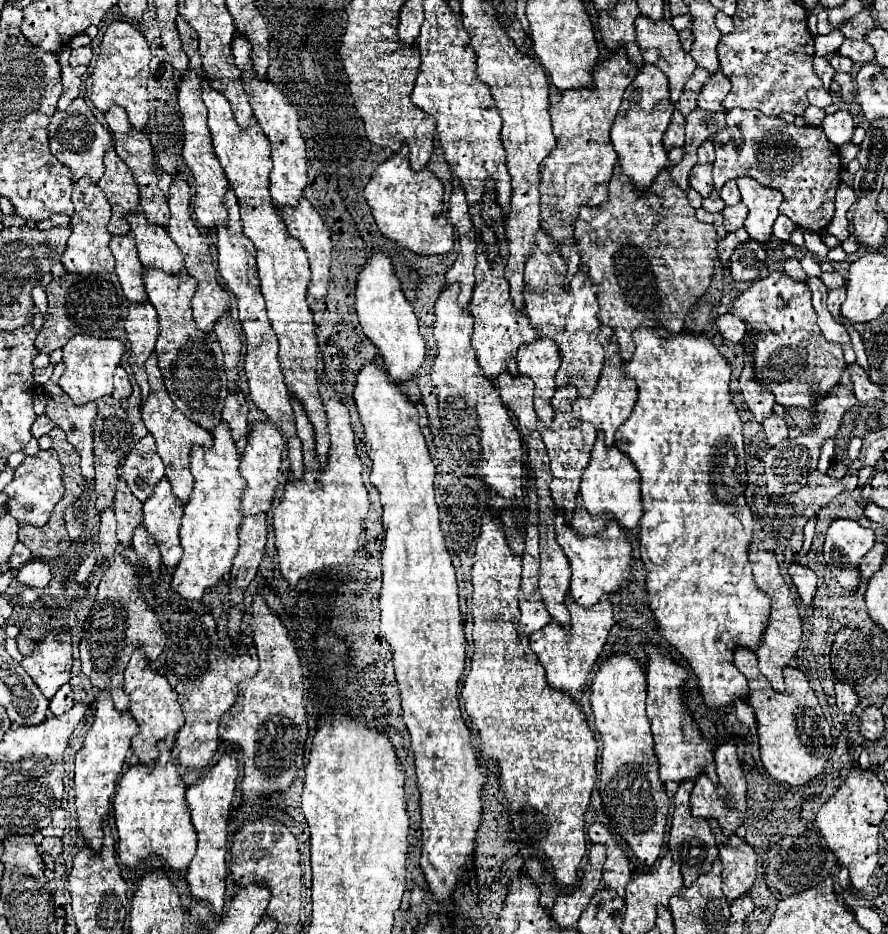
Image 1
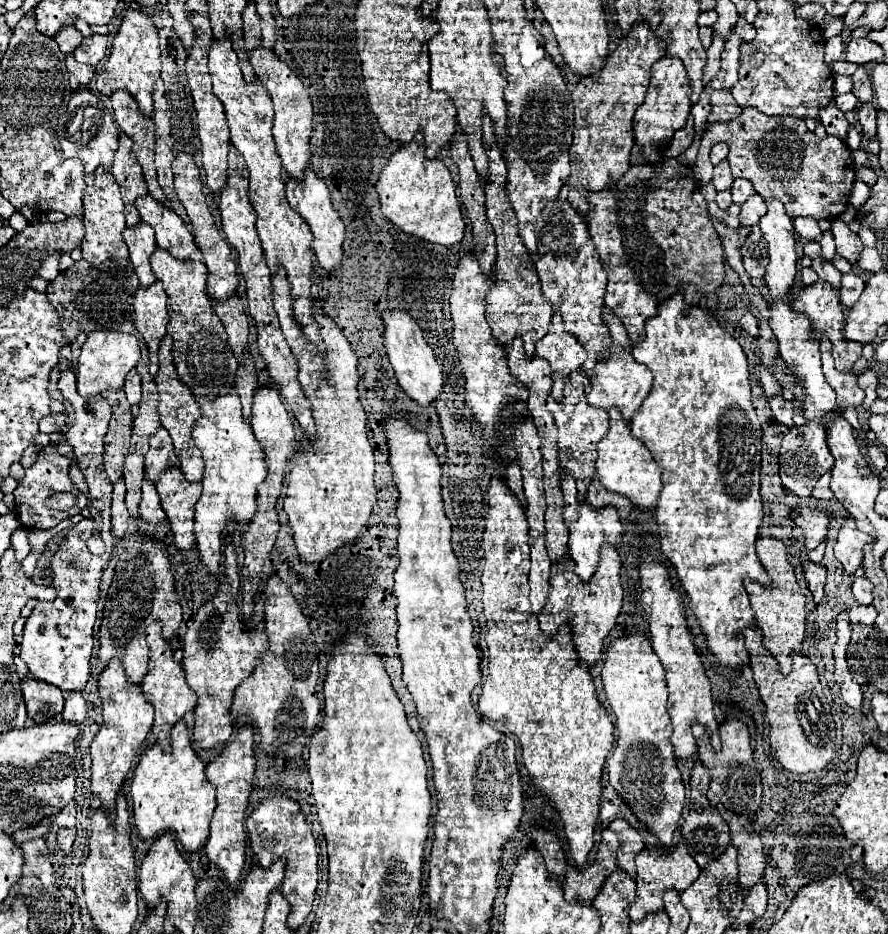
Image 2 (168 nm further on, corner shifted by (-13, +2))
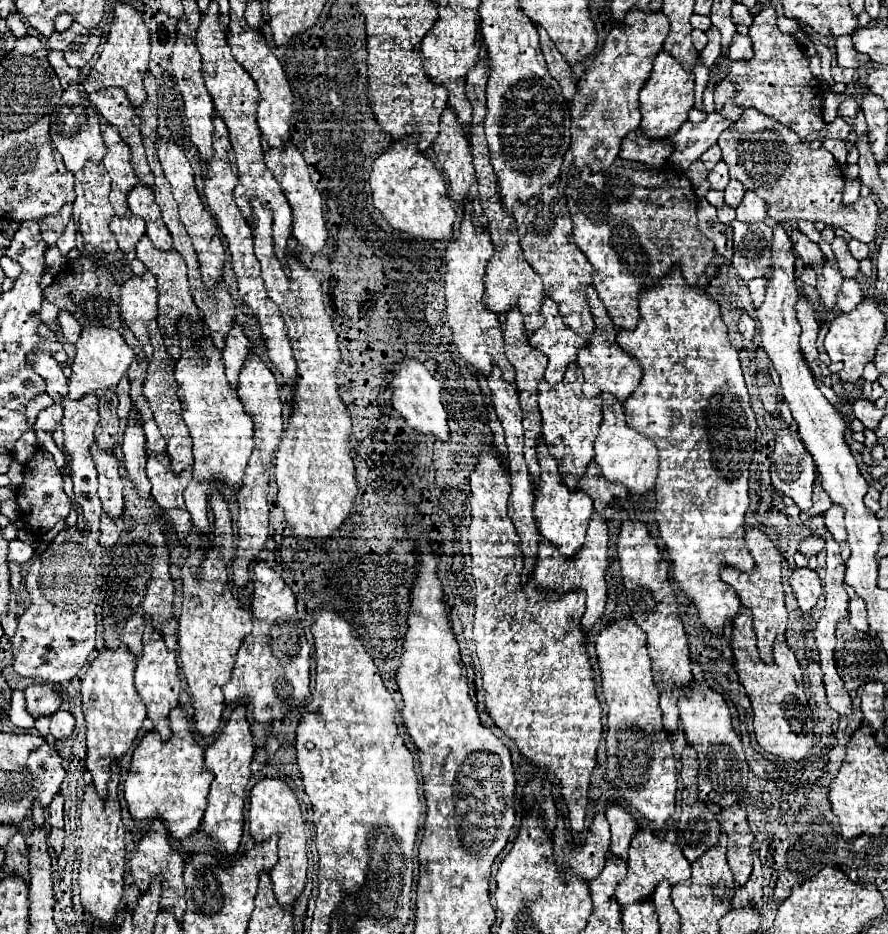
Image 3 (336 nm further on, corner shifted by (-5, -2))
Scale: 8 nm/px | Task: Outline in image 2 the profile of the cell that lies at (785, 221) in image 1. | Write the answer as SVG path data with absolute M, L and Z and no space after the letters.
M811 216L795 218L795 220L793 220L793 226L795 226L797 234L799 234L803 240L807 240L807 242L809 242L809 240L819 242L819 240L823 238L823 232L821 232L821 228L819 228L817 220L815 220L815 218L811 218Z

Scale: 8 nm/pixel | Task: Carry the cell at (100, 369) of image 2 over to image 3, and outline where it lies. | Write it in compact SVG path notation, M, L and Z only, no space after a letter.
M83 328L81 338L77 340L77 358L71 364L71 378L69 378L69 398L79 400L89 392L97 390L115 390L119 380L127 374L135 354L125 344L123 336L111 328Z

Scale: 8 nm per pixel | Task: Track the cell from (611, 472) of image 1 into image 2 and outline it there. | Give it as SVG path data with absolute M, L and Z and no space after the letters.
M617 408L609 410L609 432L605 438L597 444L597 474L601 476L601 484L611 490L619 492L627 498L631 498L635 504L641 504L645 508L655 506L659 492L661 492L661 468L651 456L649 448L639 442L629 428L629 422L623 418L623 414Z

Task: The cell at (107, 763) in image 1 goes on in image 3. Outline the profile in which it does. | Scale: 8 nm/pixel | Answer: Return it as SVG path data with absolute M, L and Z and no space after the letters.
M121 644L117 650L101 652L87 670L87 676L81 686L83 696L83 714L87 720L87 770L93 776L97 794L107 800L107 780L111 766L121 760L121 756L131 748L137 738L143 720L147 718L147 708L137 700L133 686L135 656Z

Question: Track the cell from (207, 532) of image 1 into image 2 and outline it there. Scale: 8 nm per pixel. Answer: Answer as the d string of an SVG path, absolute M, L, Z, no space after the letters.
M231 388L229 394L217 396L213 400L197 398L197 404L201 418L193 426L193 440L203 452L205 474L201 482L203 492L195 504L195 536L203 564L215 574L223 558L221 538L225 540L233 520L245 518L245 522L249 522L257 510L255 492L257 486L267 478L267 464L261 442L255 438L251 424L241 414L241 402L235 388Z

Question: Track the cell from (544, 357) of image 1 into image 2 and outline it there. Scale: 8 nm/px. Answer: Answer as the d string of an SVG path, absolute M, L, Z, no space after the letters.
M555 312L549 332L537 342L537 356L545 358L551 364L554 382L564 378L566 384L571 372L581 369L587 352L573 334L565 332L561 314Z

